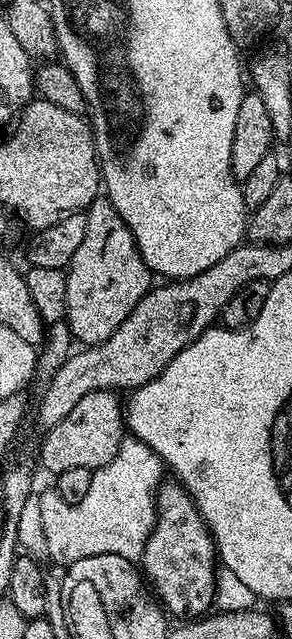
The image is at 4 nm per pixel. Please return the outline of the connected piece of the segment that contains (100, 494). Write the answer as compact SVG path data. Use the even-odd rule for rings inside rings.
M127 435L116 450L116 458L102 468L93 469L92 486L88 486L88 495L80 498L80 502L69 504L60 498L58 492L47 490L38 500L38 520L42 523L47 554L61 566L72 565L80 558L92 558L96 554L116 554L125 560L141 561L144 546L154 529L156 497L163 479L162 472L164 465L155 452L143 440Z

